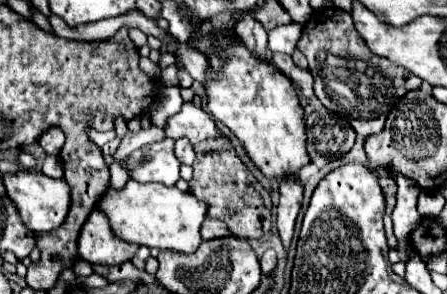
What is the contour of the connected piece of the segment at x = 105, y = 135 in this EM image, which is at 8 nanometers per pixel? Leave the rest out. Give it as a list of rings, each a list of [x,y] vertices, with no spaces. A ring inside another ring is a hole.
[[[89,127],[87,128],[87,132],[90,139],[99,147],[103,147],[106,143],[116,137],[116,132],[114,130],[108,132],[97,132],[95,129]]]

